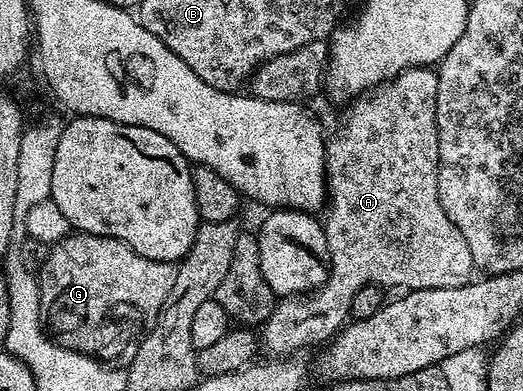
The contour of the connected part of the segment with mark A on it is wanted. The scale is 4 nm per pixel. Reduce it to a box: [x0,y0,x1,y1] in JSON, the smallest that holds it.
[260,67,476,358]

